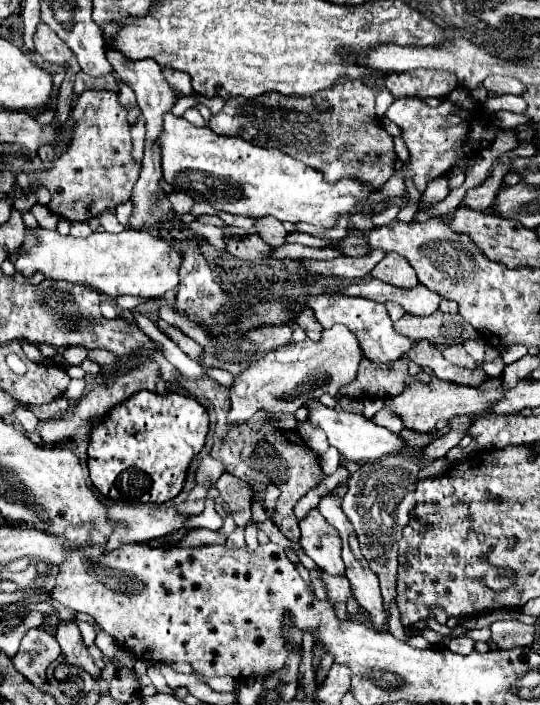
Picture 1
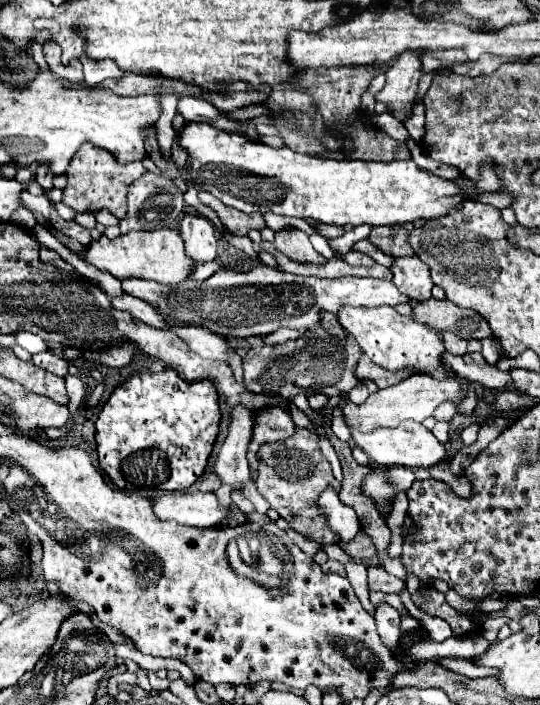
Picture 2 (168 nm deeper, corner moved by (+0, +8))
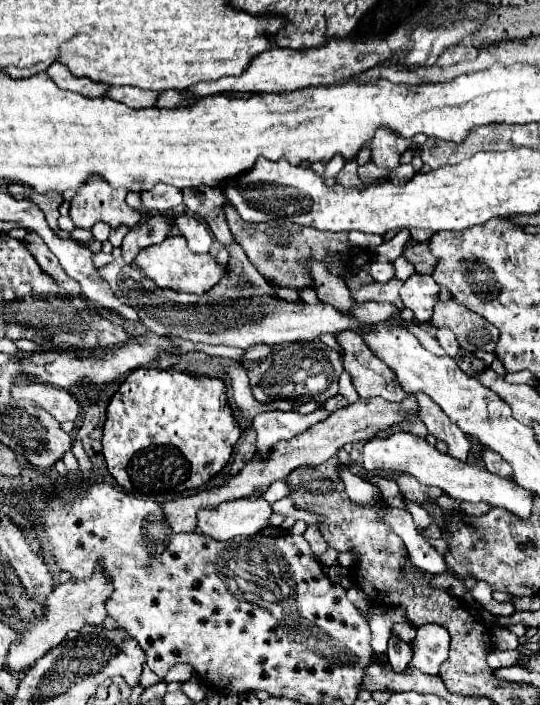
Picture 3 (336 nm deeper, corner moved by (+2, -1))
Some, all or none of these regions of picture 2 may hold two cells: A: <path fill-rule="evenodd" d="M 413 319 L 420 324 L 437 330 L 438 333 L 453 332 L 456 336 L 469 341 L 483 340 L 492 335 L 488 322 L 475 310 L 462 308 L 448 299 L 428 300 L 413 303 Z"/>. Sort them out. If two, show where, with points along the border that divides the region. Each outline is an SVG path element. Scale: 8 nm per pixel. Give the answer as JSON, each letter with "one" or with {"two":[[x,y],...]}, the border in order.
{"A":"one"}

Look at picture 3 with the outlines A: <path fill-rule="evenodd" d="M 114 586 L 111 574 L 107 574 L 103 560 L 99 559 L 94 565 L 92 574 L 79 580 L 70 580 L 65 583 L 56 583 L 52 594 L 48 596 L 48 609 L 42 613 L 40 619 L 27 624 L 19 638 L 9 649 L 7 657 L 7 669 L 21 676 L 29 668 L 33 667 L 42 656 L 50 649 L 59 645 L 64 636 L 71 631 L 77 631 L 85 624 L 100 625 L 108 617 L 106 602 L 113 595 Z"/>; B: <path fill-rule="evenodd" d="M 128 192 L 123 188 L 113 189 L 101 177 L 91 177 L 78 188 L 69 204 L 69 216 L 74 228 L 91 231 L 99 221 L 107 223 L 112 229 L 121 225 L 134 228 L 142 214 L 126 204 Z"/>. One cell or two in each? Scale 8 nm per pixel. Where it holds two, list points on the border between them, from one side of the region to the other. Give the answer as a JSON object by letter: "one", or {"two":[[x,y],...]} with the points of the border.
{"A":"one","B":"one"}

